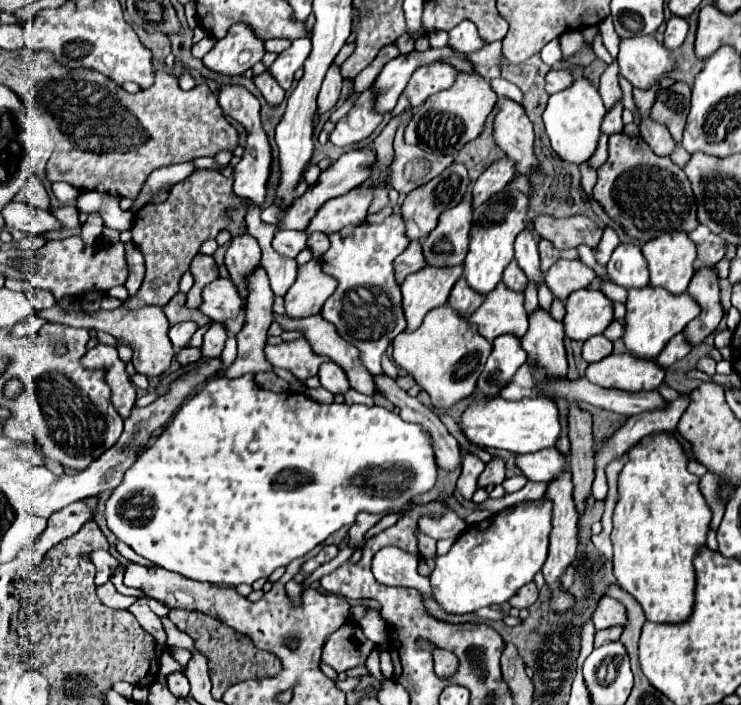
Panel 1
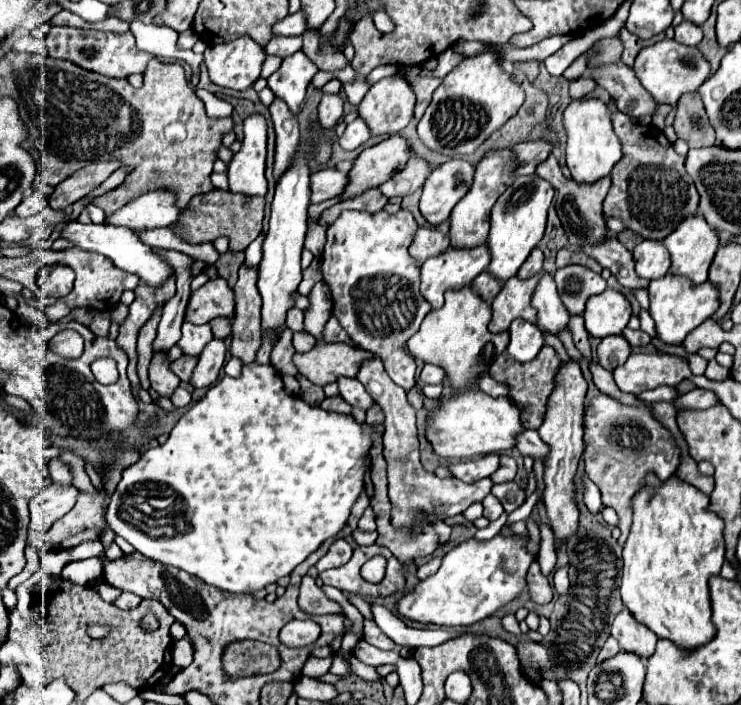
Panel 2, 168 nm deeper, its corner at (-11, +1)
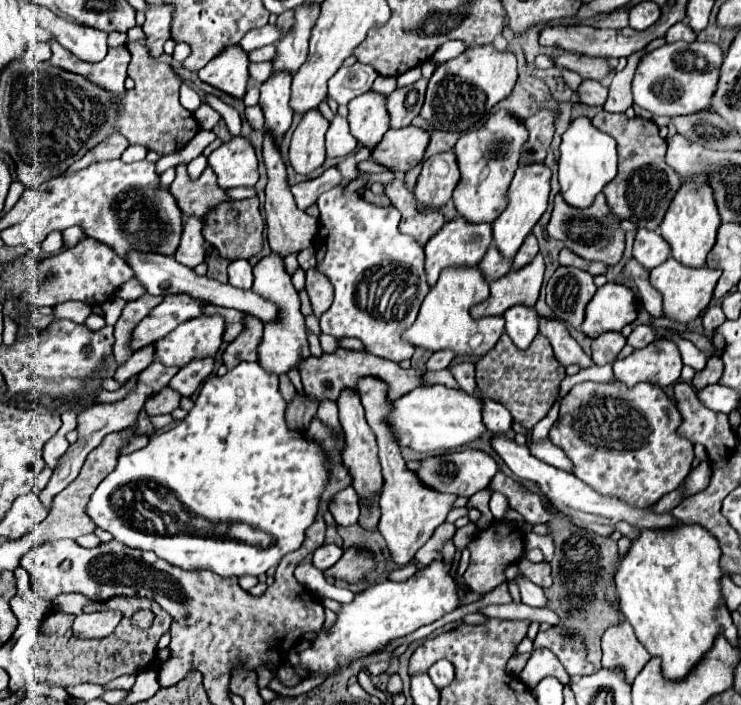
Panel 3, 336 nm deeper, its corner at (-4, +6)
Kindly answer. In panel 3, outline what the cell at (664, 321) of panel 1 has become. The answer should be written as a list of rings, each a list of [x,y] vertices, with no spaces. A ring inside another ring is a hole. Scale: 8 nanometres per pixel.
[[[671,257],[663,265],[659,265],[659,267],[655,267],[651,271],[651,285],[657,291],[663,293],[663,311],[665,311],[665,317],[669,317],[673,321],[689,323],[689,321],[693,321],[695,317],[699,317],[707,309],[719,277],[721,277],[721,271],[717,271],[717,269],[709,269],[709,267],[689,269],[689,267],[681,265],[679,261],[675,261]]]

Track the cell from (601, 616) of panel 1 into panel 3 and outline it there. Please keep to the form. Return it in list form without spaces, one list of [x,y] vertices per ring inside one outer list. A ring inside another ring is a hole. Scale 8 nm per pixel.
[[[619,623],[617,627],[609,627],[603,635],[603,667],[605,669],[621,669],[625,673],[625,681],[633,683],[643,665],[651,659],[647,649],[637,641],[631,625]]]

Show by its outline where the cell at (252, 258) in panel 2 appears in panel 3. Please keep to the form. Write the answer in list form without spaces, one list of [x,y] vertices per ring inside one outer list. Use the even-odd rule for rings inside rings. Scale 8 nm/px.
[[[237,259],[229,265],[229,283],[233,283],[239,289],[251,289],[253,287],[253,267],[245,259]]]

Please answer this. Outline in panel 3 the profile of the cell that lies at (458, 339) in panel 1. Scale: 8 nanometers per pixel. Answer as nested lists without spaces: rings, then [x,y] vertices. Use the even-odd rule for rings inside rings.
[[[477,265],[473,269],[445,269],[437,285],[431,287],[431,293],[421,303],[421,311],[417,315],[415,325],[409,327],[403,333],[403,337],[409,343],[429,349],[429,351],[451,349],[455,351],[455,355],[481,357],[493,347],[493,343],[497,343],[505,325],[503,317],[473,319],[469,315],[471,305],[481,303],[487,297],[489,297],[489,283],[485,281],[485,277],[481,277],[481,271],[477,269]]]

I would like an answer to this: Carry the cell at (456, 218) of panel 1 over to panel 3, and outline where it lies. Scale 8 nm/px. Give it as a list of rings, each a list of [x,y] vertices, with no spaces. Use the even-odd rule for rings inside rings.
[[[495,111],[479,129],[461,133],[459,141],[453,145],[453,153],[461,171],[459,185],[453,193],[459,215],[463,215],[471,223],[493,223],[497,219],[497,213],[501,213],[501,209],[505,209],[507,205],[505,193],[509,189],[513,173],[519,167],[519,155],[525,137],[529,135],[523,121],[517,121],[517,117],[507,111]]]

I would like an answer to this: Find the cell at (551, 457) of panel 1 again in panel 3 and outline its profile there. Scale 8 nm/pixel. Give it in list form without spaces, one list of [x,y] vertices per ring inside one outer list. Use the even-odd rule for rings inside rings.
[[[481,397],[485,401],[485,427],[491,433],[511,433],[511,415],[503,405],[497,405],[497,401],[489,401],[489,397]]]

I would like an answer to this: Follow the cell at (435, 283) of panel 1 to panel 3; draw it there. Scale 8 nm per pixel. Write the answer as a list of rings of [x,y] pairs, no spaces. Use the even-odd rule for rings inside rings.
[[[457,217],[449,223],[445,223],[439,233],[427,241],[425,245],[425,271],[427,271],[427,283],[435,285],[439,279],[439,273],[445,267],[473,267],[477,265],[483,255],[487,253],[489,245],[493,241],[493,229],[491,223],[469,223],[463,217]]]

